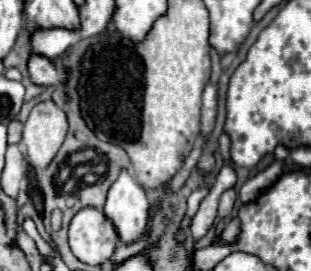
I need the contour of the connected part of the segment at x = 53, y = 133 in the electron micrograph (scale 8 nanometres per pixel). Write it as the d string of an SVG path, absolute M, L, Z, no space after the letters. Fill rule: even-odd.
M52 100L36 104L22 134L22 142L26 144L26 162L34 170L44 170L62 146L66 132L66 114Z

